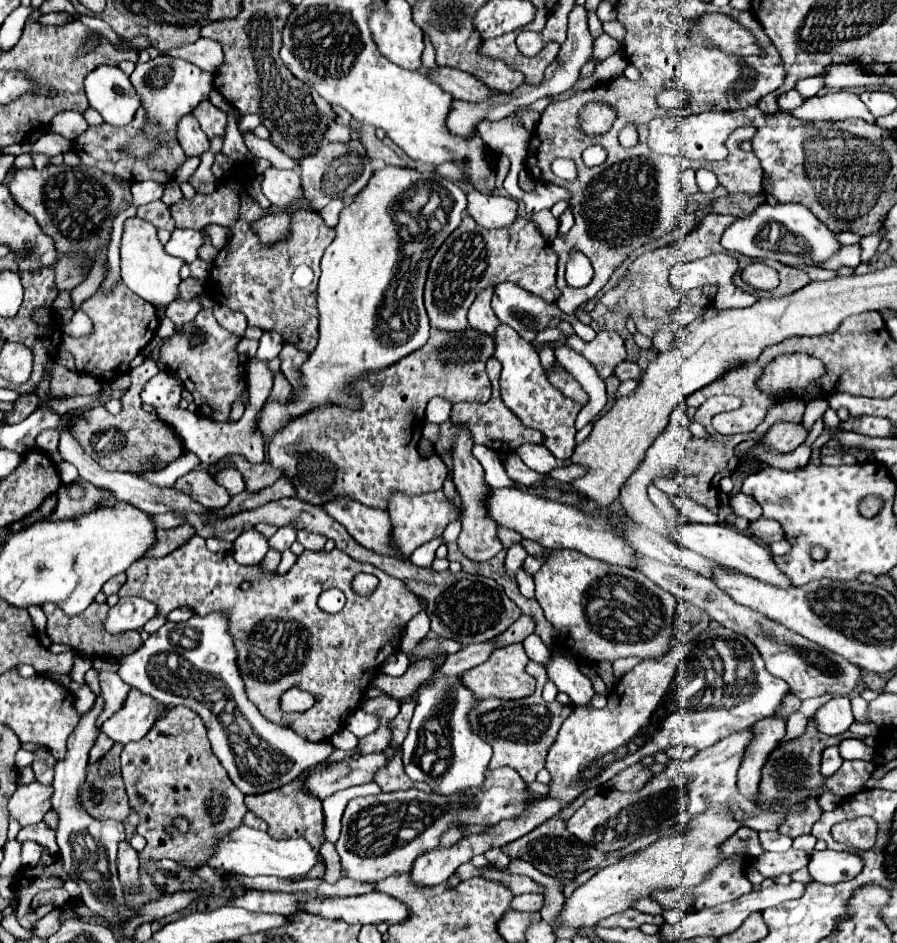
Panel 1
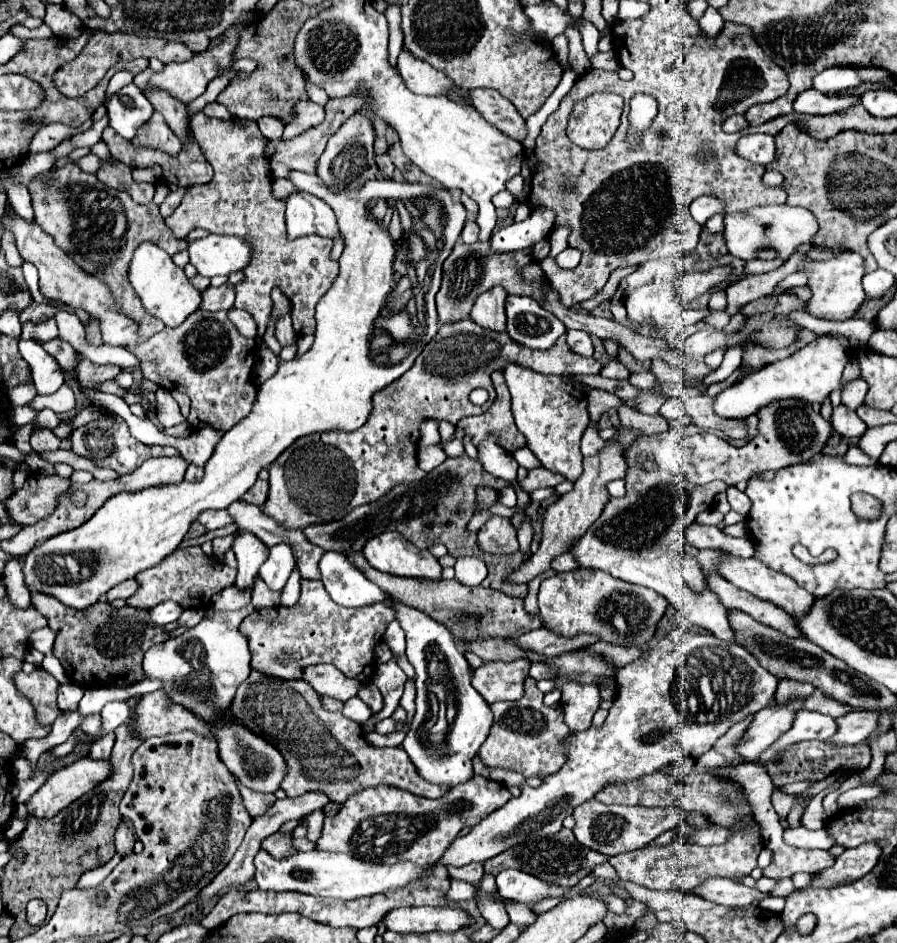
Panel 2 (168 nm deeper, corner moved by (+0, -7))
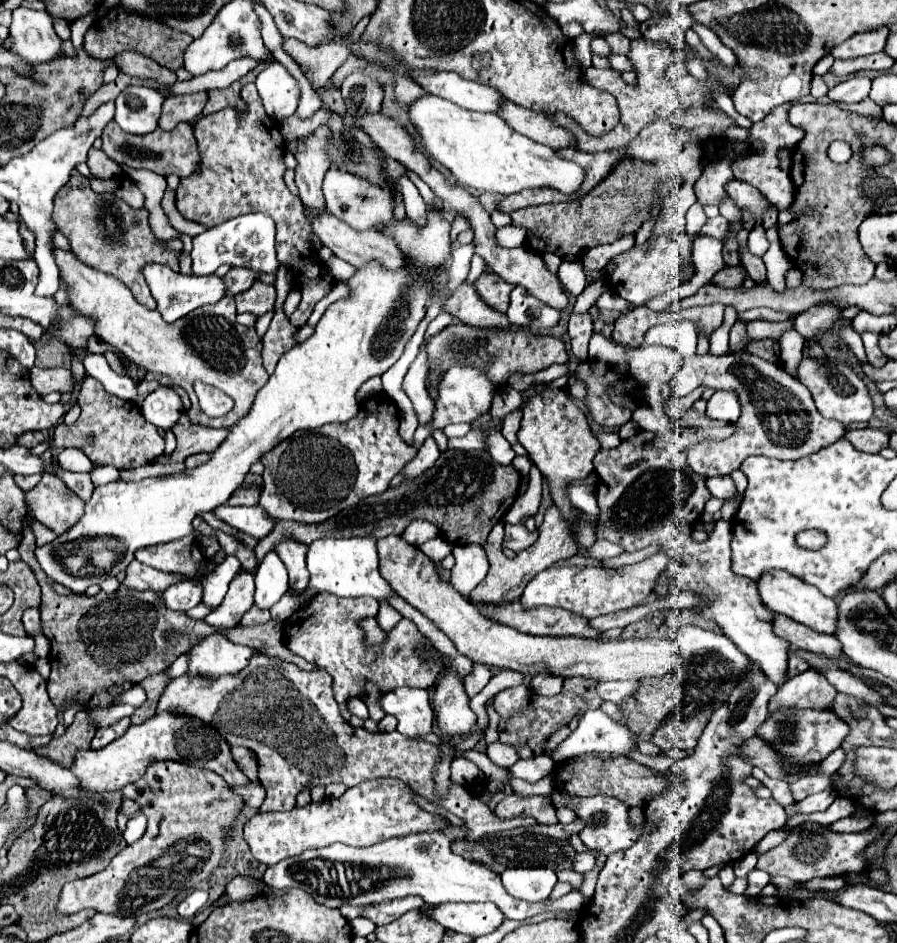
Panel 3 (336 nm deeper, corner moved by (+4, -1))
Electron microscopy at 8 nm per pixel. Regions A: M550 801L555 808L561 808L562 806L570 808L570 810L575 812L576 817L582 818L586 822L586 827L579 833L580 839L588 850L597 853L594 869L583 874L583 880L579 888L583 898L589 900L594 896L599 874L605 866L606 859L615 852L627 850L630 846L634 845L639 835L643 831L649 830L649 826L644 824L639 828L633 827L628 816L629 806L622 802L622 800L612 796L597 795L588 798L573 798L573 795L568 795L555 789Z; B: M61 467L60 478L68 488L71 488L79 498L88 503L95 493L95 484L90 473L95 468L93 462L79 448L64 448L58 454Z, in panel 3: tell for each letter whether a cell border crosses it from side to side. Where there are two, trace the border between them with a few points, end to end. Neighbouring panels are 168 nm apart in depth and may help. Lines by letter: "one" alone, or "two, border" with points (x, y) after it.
A: one
B: two, border (61, 469), (75, 472), (89, 473)

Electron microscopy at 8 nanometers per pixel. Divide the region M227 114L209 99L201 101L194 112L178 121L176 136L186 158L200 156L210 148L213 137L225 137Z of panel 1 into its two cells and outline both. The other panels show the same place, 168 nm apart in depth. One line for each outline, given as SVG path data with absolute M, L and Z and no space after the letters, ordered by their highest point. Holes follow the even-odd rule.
M209 99L201 101L191 115L198 119L200 128L208 140L213 139L213 137L225 137L228 123L227 114L215 107Z
M188 114L178 121L176 136L186 158L200 156L210 148L210 140L200 128L199 121L194 115Z

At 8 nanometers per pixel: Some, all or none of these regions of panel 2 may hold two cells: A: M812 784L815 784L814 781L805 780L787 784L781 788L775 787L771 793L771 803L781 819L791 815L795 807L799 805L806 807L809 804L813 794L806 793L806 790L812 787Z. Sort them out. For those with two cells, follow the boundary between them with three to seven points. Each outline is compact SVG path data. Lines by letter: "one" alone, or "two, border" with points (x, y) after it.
A: two, border (779, 788), (789, 793), (805, 793)

